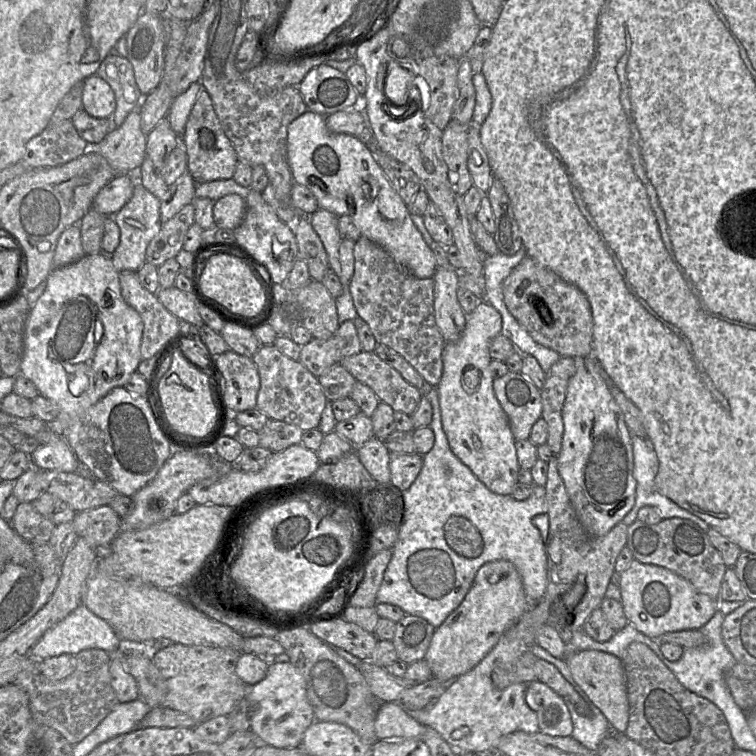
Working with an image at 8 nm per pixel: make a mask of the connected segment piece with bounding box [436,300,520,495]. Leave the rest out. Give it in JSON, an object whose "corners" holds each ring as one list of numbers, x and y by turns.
{"corners":[[485,300,466,315,461,337,445,343,442,352,443,372,436,386,441,411,442,427,454,455,492,492,511,495,520,469,509,420,493,389,489,369,491,340,502,330,500,313]]}

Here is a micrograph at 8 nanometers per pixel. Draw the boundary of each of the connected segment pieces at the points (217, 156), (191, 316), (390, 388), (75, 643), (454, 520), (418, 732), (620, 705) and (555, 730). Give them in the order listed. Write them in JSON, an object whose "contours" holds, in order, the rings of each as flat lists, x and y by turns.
{"contours":[[[203,87,190,112,180,143,187,153,188,171,197,184,233,178,238,156,220,124,211,96]],[[174,286,168,289,160,288,157,296,163,306,179,320,199,328,204,325,198,305,191,293,185,293]],[[361,351,358,354,344,358,340,363,358,382,370,387,380,402,388,404,394,411,411,416,418,407,422,392,395,370,391,365,379,358,375,352]],[[81,603,62,621,46,631,31,648,29,655,43,660,62,654,75,655,86,649,102,649,108,653,117,653,119,643,120,638,111,626]],[[451,516,444,526,449,547,465,558,478,558,484,549,482,536,469,521,459,516]],[[379,702,375,733,378,739,421,739,426,726,414,720,398,702]],[[584,650,567,655,565,661,574,681,603,713,615,733,623,734,629,721,629,702,623,662,613,654,598,650]],[[536,680,527,684,526,703,537,714,539,732,556,737,572,737,573,722,564,699,546,684]]]}

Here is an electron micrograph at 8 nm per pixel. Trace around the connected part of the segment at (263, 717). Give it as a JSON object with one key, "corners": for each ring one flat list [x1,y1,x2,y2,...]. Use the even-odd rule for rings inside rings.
{"corners":[[290,662,269,663,264,679,248,686,246,698,251,705,250,730,259,743,277,748,301,746,304,732,315,717,307,698,305,679,296,666]]}

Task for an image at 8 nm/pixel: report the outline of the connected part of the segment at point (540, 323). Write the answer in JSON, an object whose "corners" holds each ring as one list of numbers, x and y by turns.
{"corners":[[526,255,503,282,504,302,509,312,535,342,556,351,561,357,585,357,592,354,593,317,585,293,534,258]]}

